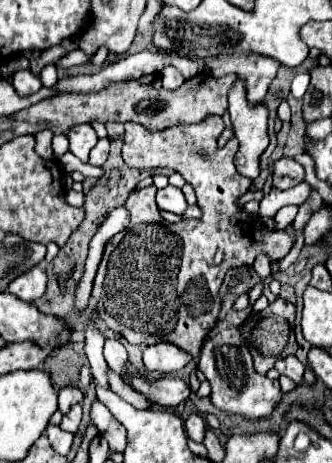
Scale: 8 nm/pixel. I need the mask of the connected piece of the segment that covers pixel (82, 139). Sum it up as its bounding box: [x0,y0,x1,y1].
[68,123,98,161]

